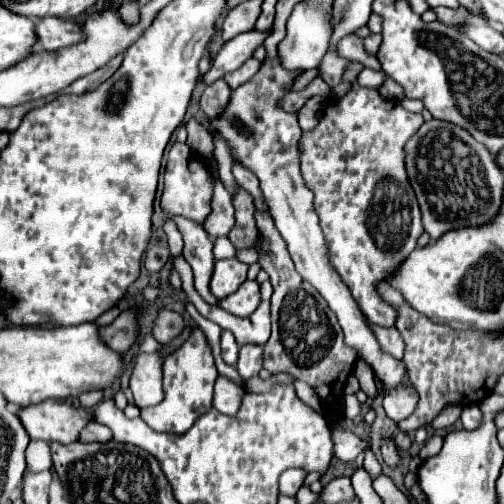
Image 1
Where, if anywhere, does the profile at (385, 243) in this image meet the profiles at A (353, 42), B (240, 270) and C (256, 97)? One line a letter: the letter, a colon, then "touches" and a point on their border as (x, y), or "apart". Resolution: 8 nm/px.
A: touches (358, 62)
B: apart
C: touches (324, 236)

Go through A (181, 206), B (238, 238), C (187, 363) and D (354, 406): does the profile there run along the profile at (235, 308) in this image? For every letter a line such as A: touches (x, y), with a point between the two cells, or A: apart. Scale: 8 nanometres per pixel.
A: apart
B: apart
C: apart
D: apart

